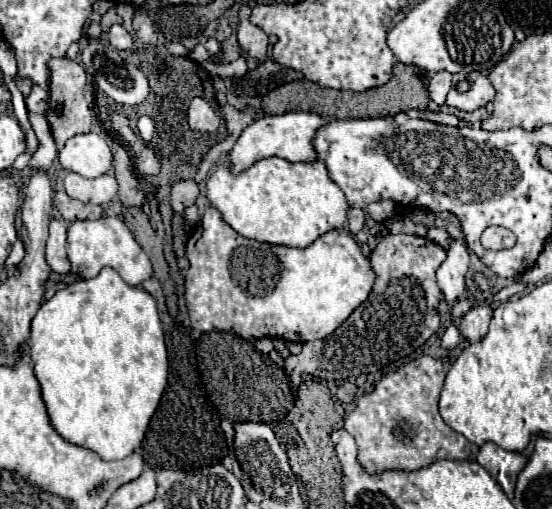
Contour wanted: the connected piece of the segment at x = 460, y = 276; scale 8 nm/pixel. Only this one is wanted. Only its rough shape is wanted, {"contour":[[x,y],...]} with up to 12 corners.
{"contour":[[453,239],[437,269],[449,305],[465,293],[469,251]]}

